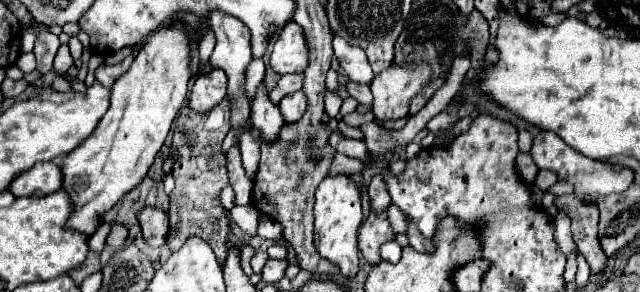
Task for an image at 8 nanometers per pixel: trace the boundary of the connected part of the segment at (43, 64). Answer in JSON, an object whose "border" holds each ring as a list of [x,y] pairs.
{"border":[[[33,22],[27,28],[35,28],[39,32],[35,48],[33,48],[33,54],[37,58],[37,70],[41,74],[49,74],[51,68],[53,68],[53,58],[55,58],[55,54],[59,50],[59,38],[55,34],[51,34],[47,30],[47,26],[43,26],[39,22]]]}

